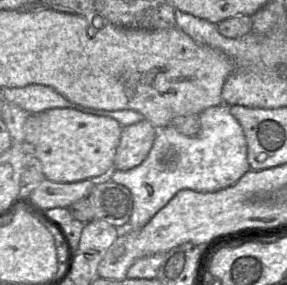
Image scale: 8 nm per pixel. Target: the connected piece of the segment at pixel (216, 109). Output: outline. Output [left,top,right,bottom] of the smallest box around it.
[109,104,251,229]

